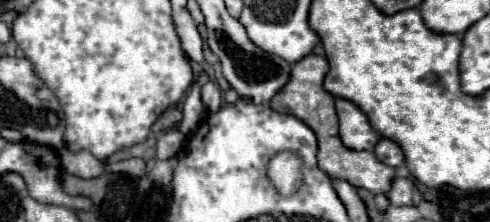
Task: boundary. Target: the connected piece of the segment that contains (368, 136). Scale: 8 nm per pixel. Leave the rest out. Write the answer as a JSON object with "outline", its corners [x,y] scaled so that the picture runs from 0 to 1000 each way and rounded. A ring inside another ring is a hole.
{"outline":[[[688,441],[688,532],[692,532],[692,622],[716,676],[761,676],[773,640],[773,604],[757,577],[749,523],[712,450]]]}

